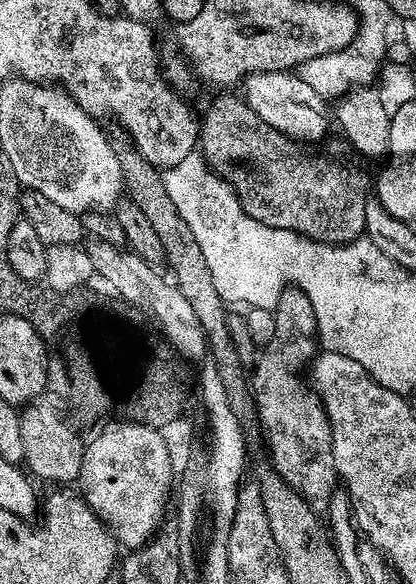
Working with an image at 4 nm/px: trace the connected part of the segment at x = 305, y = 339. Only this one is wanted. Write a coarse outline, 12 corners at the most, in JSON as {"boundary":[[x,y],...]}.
{"boundary":[[282,292],[251,370],[276,477],[314,503],[339,482],[331,424],[297,375],[317,317]]}

